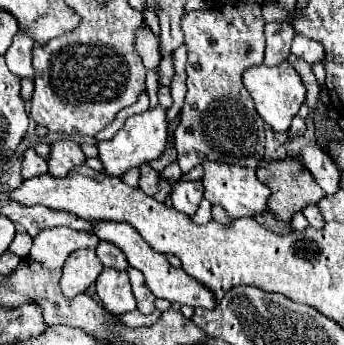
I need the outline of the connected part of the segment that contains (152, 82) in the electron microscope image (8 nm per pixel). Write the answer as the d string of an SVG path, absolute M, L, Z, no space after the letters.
M148 70L146 73L146 89L147 94L150 100L150 106L149 109L155 108L158 104L158 98L157 98L157 90L158 90L158 76L157 74L152 71Z

